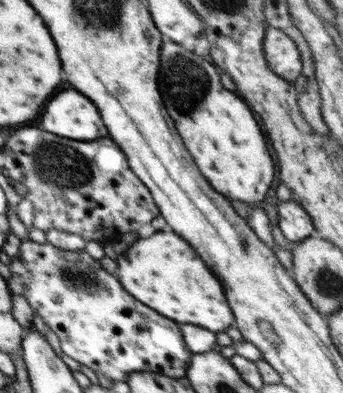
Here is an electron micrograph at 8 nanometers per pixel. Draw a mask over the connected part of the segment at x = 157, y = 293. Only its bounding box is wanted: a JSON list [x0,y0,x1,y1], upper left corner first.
[116,231,235,333]

